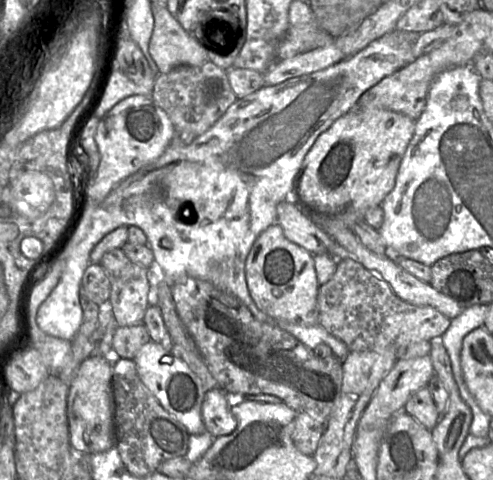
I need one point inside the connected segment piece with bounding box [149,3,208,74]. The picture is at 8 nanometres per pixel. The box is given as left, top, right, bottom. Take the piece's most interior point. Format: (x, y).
(170, 46)

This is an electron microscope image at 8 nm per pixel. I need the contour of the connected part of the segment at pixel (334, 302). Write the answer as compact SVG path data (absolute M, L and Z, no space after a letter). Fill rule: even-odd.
M351 257L338 261L332 278L319 287L317 306L318 325L342 341L349 352L383 351L387 347L398 349L411 343L430 341L434 337L442 336L451 323L449 318L433 307L416 306L401 300L378 274L368 271Z

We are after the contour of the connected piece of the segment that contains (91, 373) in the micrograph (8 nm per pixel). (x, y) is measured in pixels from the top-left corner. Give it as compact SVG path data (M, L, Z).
M94 354L76 370L68 387L67 420L70 445L84 455L105 452L115 446L112 363Z

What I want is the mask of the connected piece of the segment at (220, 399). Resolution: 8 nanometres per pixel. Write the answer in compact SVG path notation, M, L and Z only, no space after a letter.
M214 388L206 392L202 403L201 416L206 432L214 438L229 435L237 427L226 394L222 389Z

